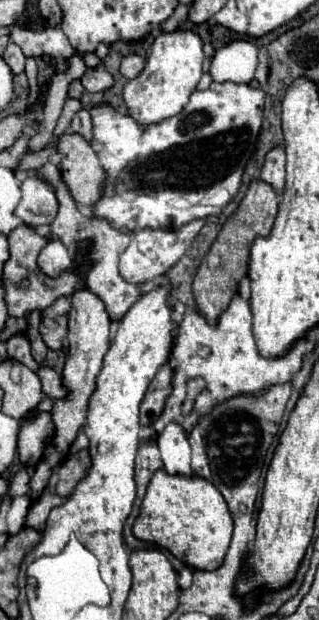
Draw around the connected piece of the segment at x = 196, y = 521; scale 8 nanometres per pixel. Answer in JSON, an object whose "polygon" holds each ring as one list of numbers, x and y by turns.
{"polygon":[[157,470,157,474,153,474,141,514,133,524,135,538,143,542,155,542,161,548,167,548,191,570,205,572,217,570,221,566,231,542,231,532,233,520,229,508,211,482,197,476,171,476,165,470]]}

